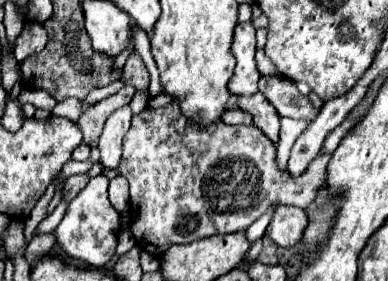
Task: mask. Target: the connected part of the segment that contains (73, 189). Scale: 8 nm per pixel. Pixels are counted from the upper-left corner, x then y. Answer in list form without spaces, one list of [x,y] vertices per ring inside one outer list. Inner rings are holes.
[[[84,172],[84,174],[76,174],[76,176],[70,176],[68,180],[66,180],[66,186],[64,186],[64,194],[62,194],[62,198],[64,200],[72,200],[86,184],[88,184],[88,180],[90,180],[90,174],[88,172]]]

